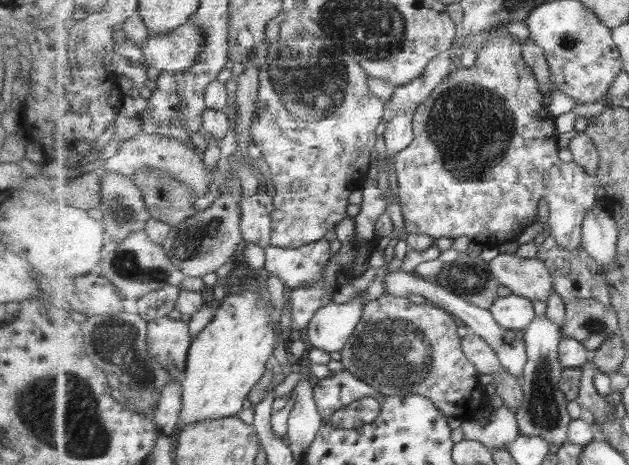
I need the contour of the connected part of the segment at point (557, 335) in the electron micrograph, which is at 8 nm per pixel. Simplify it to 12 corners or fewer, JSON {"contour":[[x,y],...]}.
{"contour":[[545,313],[524,330],[527,400],[521,435],[560,448],[572,423],[559,346],[563,328]]}

